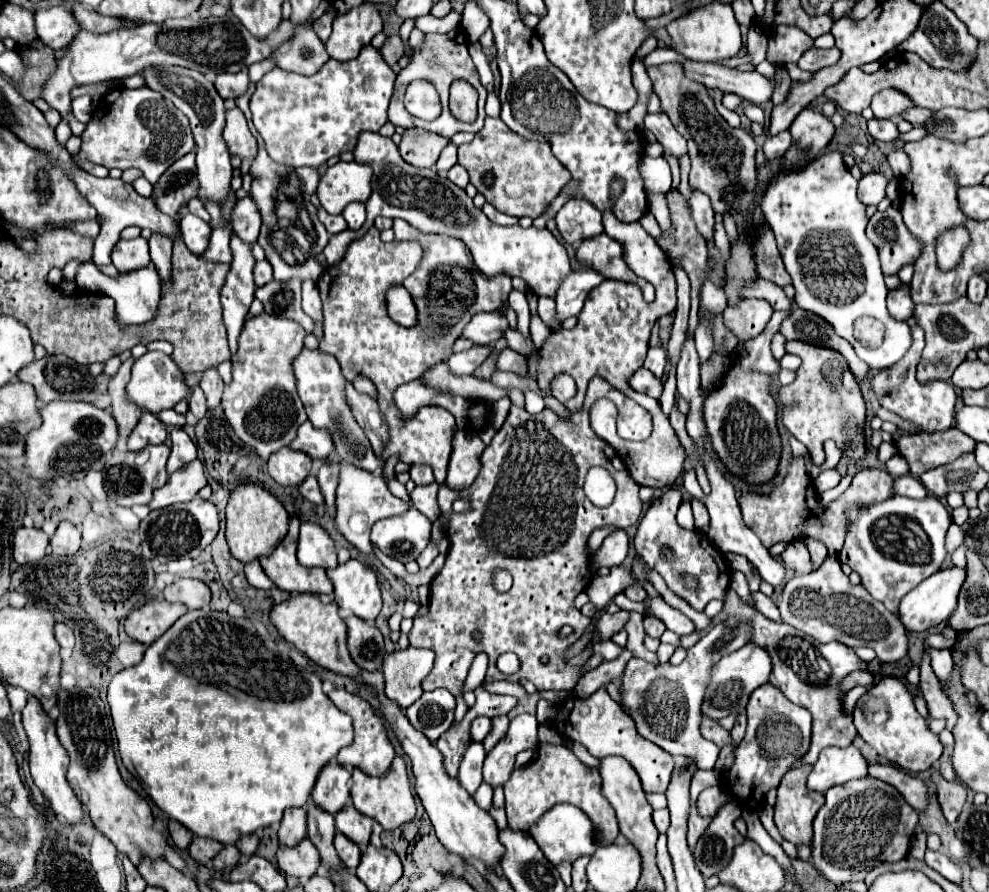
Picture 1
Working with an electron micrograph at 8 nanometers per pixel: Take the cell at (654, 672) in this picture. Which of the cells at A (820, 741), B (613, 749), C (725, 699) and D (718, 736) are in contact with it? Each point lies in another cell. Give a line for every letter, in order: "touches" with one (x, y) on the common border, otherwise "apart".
A: touches (742, 623)
B: touches (642, 735)
C: touches (709, 674)
D: touches (704, 737)

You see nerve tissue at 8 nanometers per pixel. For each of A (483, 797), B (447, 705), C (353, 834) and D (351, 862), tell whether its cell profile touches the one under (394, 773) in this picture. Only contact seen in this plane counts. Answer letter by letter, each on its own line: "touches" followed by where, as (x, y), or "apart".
A: apart
B: apart
C: touches (362, 813)
D: apart

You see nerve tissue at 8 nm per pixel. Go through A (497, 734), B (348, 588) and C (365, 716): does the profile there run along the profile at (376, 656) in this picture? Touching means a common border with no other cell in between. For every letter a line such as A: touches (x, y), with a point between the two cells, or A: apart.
A: apart
B: touches (359, 617)
C: apart

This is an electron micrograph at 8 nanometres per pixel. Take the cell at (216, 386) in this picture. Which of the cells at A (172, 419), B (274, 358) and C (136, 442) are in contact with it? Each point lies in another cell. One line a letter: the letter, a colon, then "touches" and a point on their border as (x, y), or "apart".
A: apart
B: touches (221, 395)
C: apart

